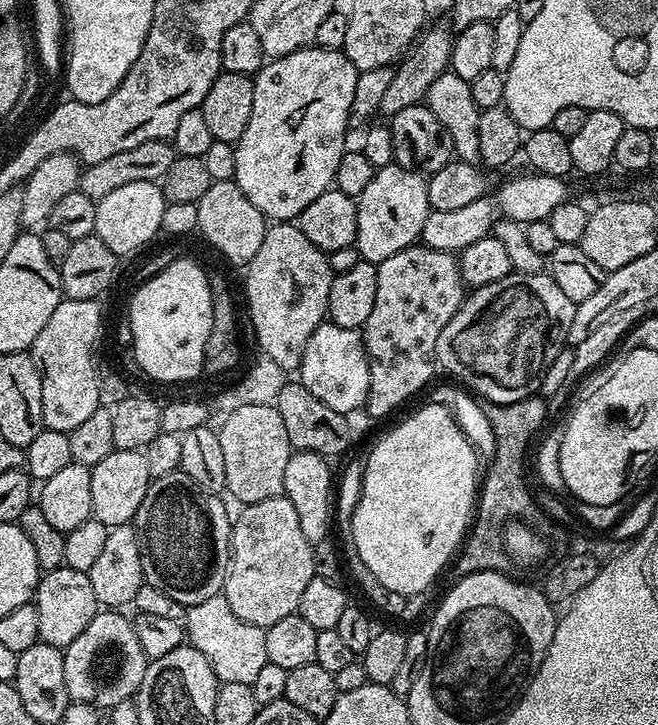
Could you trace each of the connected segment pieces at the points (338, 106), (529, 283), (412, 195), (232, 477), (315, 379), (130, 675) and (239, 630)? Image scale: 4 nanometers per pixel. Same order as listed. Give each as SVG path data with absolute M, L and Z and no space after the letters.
M309 46L298 50L294 54L277 56L269 59L264 67L256 73L252 85L254 86L254 110L250 110L250 122L246 122L246 130L242 130L242 138L236 141L234 147L236 150L236 175L234 177L237 186L258 206L258 210L265 218L272 222L292 222L318 198L318 194L329 191L333 187L338 162L342 162L341 152L345 151L344 135L350 131L348 123L348 113L350 112L350 102L354 102L354 82L358 75L358 69L352 65L350 58L345 56L343 51L334 48L318 48Z
M547 271L509 274L498 282L471 289L465 295L460 309L446 322L438 334L436 363L452 376L457 376L465 389L471 390L488 404L509 404L533 395L539 389L540 379L546 374L550 362L568 344L570 322L574 322L577 304L570 302L558 287L558 282Z
M393 162L376 169L374 178L370 178L366 190L355 197L355 202L358 230L354 246L360 251L361 260L381 264L398 254L398 250L406 250L420 240L420 231L430 211L428 182L421 173L406 170Z
M275 404L241 406L227 413L223 420L224 425L219 425L218 431L222 442L222 466L226 466L224 487L227 495L240 500L241 505L266 502L266 498L284 495L286 462L290 462L294 449Z
M331 322L317 326L306 342L302 362L298 369L299 383L314 394L314 398L326 402L330 410L353 414L368 403L370 390L370 362L364 349L363 335L354 334L353 329L343 328Z
M116 610L99 611L80 636L64 648L65 683L71 701L84 701L87 704L98 706L102 704L102 698L110 698L109 700L131 699L140 688L148 659L142 646L138 643L135 625L130 618L128 620L122 615L124 614Z
M223 594L189 603L186 636L191 647L206 654L206 662L210 662L220 684L246 683L252 686L256 684L255 680L263 674L264 667L268 668L270 664L266 654L266 632L261 625L252 625L248 618L237 616L231 606Z

